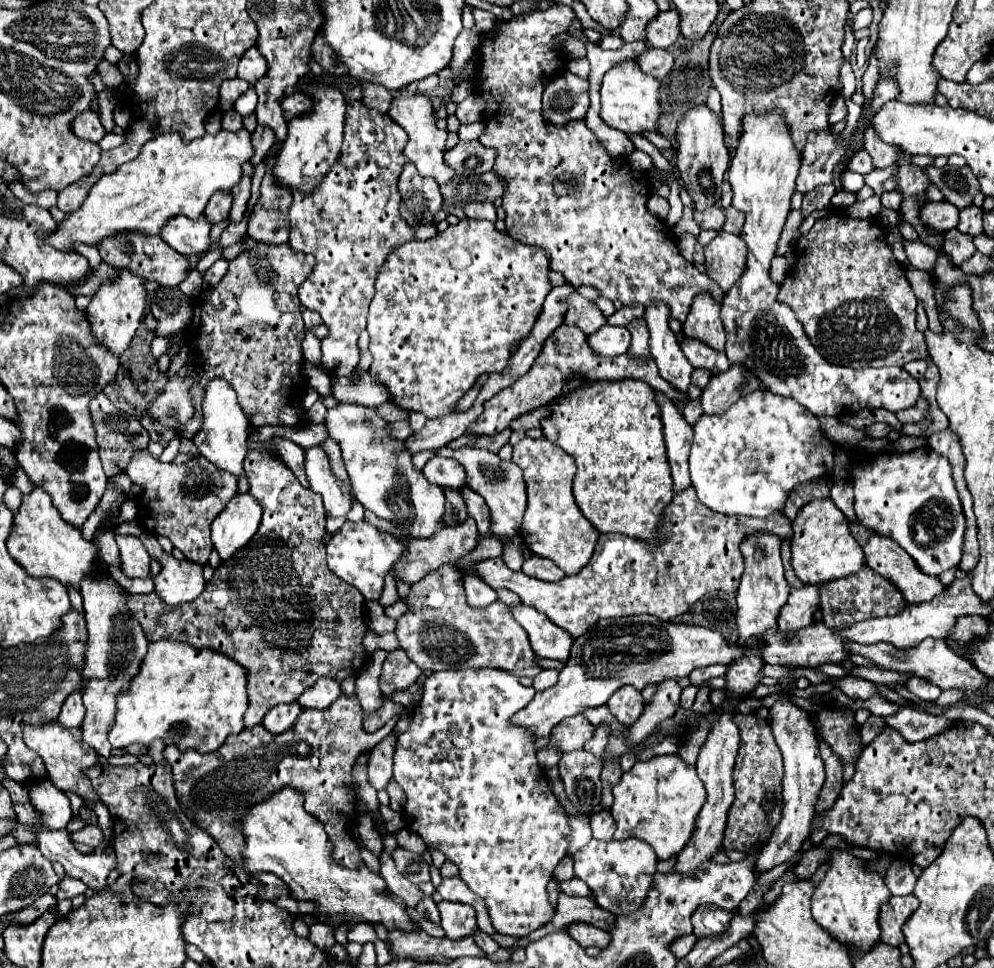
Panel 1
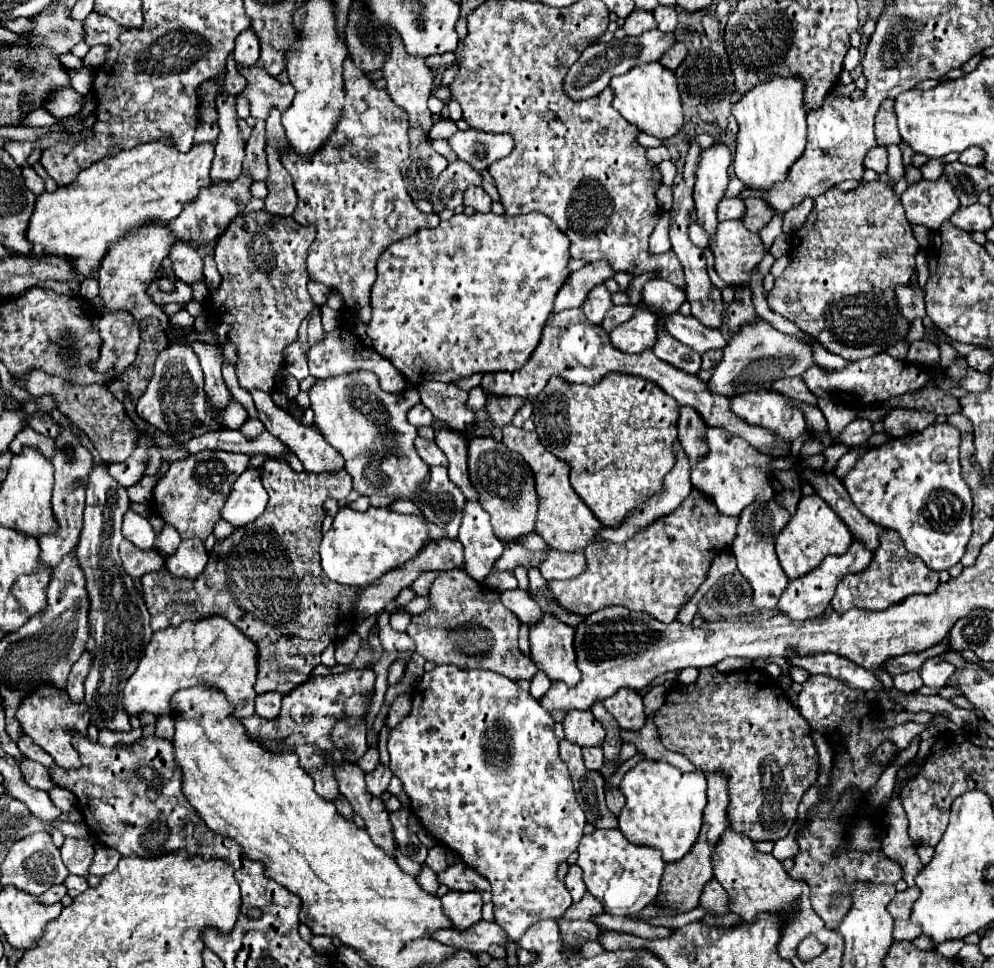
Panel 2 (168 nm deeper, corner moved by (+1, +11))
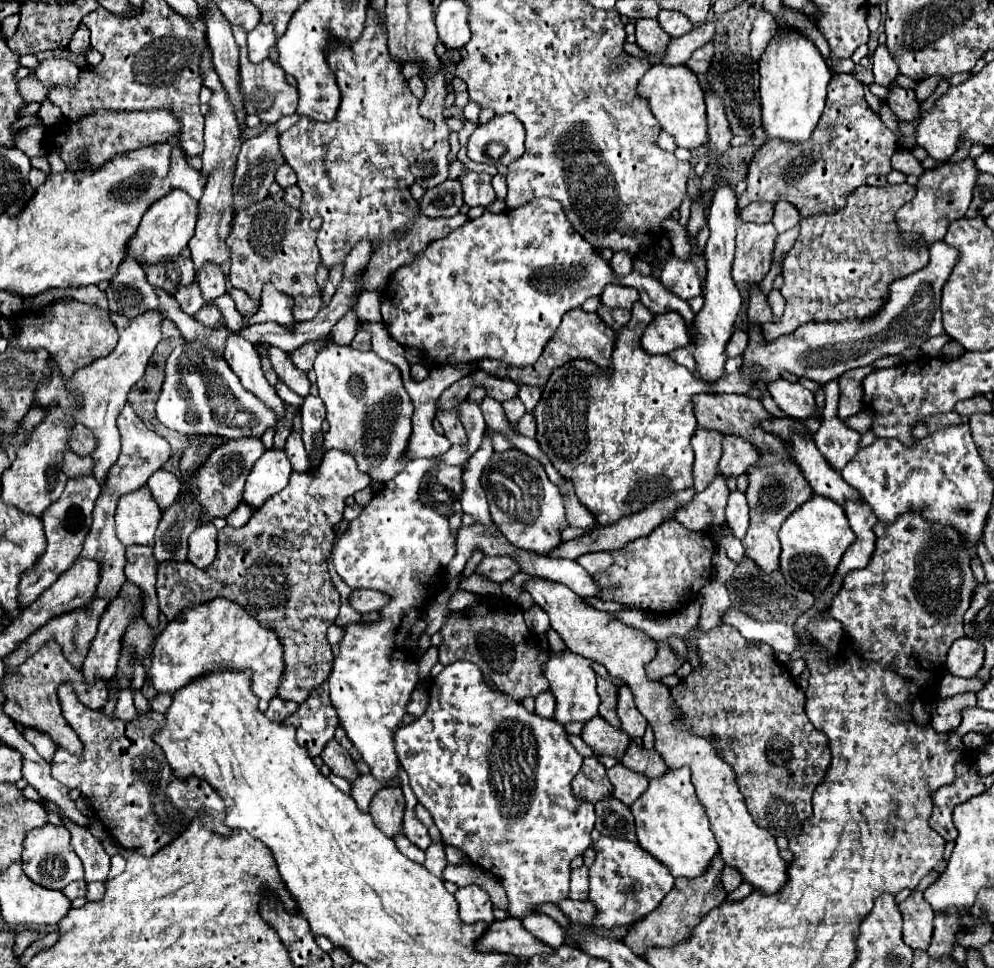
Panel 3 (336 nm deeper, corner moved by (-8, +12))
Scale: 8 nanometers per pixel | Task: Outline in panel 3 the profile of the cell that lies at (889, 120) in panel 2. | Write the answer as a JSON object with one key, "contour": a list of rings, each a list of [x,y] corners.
{"contour":[[[893,86],[891,88],[885,104],[897,116],[897,122],[899,124],[903,124],[903,122],[915,122],[917,116],[919,116],[919,108],[921,108],[915,92],[913,90],[899,88],[899,86]]]}

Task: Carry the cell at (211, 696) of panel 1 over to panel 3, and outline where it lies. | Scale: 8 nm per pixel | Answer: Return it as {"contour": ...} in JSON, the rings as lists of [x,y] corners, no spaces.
{"contour":[[[217,598],[197,608],[187,608],[169,622],[157,636],[147,678],[159,694],[175,694],[193,680],[207,676],[217,668],[251,670],[251,690],[259,698],[259,710],[265,712],[273,696],[277,696],[279,676],[283,672],[283,648],[275,632],[263,628],[253,616],[233,604],[231,600]]]}

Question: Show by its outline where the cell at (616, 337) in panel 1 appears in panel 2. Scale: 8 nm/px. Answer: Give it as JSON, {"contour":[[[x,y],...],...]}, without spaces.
{"contour":[[[638,307],[634,317],[630,321],[626,321],[624,325],[618,325],[612,333],[610,333],[610,339],[612,339],[612,345],[624,353],[642,353],[644,349],[652,349],[656,345],[656,337],[658,337],[658,317],[656,313],[648,311],[648,309],[642,309]]]}

